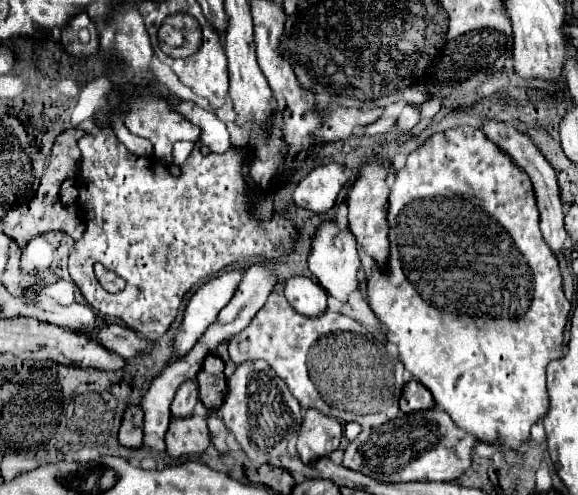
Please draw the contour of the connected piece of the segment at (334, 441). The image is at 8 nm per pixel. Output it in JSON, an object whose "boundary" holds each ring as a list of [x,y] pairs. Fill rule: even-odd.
{"boundary":[[[308,408],[304,414],[304,422],[298,430],[298,454],[304,464],[320,456],[330,456],[340,446],[342,424],[332,416],[326,416],[314,408]]]}

